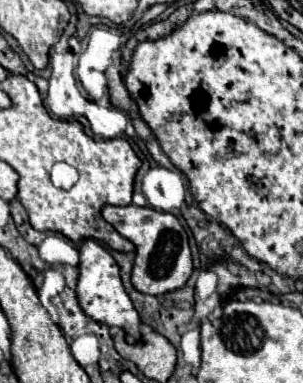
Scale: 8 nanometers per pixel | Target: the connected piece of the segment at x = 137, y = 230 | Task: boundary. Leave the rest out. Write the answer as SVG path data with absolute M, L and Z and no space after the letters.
M104 205L102 217L136 247L136 259L132 267L132 285L146 295L162 295L186 285L192 273L192 255L188 247L188 235L180 221L172 213L156 211L152 207L114 207Z

